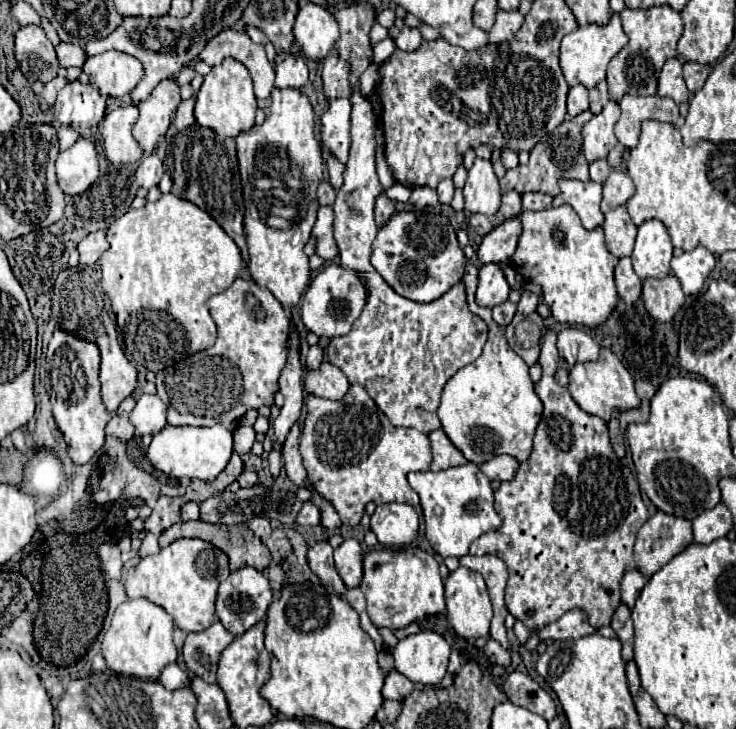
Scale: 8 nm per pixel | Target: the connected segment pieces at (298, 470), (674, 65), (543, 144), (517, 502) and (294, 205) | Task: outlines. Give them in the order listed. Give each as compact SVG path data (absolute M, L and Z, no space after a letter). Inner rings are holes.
M294 425L294 429L290 431L290 437L286 439L284 449L282 449L284 467L286 467L286 473L292 483L296 483L298 487L312 489L312 481L308 481L308 475L306 475L306 469L302 465L302 457L298 451L298 435L300 435L300 429L298 429L298 425Z
M676 57L668 59L662 67L662 73L658 77L658 95L670 97L676 103L688 101L688 89L682 77L682 63Z
M584 111L568 121L564 121L562 125L558 125L554 129L554 133L548 133L546 137L542 137L530 151L530 161L528 165L520 165L516 169L506 171L506 175L500 179L500 191L506 193L508 189L514 189L518 193L524 191L540 191L540 193L548 193L552 197L556 197L560 193L558 189L558 181L560 179L578 179L578 181L588 181L588 161L582 155L582 125L586 121L590 121L592 113Z
M546 331L544 335L540 366L542 377L535 383L535 392L544 403L544 415L536 427L532 453L528 461L520 465L514 481L502 483L494 493L494 509L502 517L502 527L498 531L480 535L470 545L472 555L496 555L506 563L506 607L528 627L528 649L534 649L540 643L536 637L540 629L558 621L572 609L584 609L588 613L590 625L594 627L610 625L610 619L620 605L620 579L626 571L636 567L632 555L636 533L650 517L640 497L638 481L630 469L622 469L618 457L612 451L606 423L600 417L592 417L582 411L568 389L556 383L554 373L558 369L558 349L554 331Z
M274 87L272 113L262 125L254 125L248 133L238 135L236 149L244 195L244 231L250 253L248 273L256 285L266 287L282 303L282 307L290 311L300 301L310 279L304 245L308 243L316 221L316 187L324 169L320 141L314 133L314 111L308 97L296 89ZM276 209L284 209L284 213L288 213L288 227L278 229L268 223Z

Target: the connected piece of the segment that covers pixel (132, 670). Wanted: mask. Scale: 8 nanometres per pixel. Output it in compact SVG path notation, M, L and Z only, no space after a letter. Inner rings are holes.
M140 597L128 599L116 607L110 629L102 641L102 655L108 667L122 675L132 675L144 681L154 681L160 677L168 663L176 661L176 645L172 641L174 623L164 607Z

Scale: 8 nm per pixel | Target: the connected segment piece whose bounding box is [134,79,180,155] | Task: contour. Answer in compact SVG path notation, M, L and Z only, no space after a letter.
M174 79L160 81L150 99L138 103L140 117L134 125L134 139L140 143L146 155L150 155L164 139L166 129L180 103L180 87Z

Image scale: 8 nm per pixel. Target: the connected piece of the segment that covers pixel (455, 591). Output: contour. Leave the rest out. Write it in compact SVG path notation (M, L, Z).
M458 567L452 571L444 583L446 587L446 617L452 623L454 631L464 639L478 639L488 637L490 633L490 619L492 619L492 605L486 591L486 583L478 571L468 567Z

